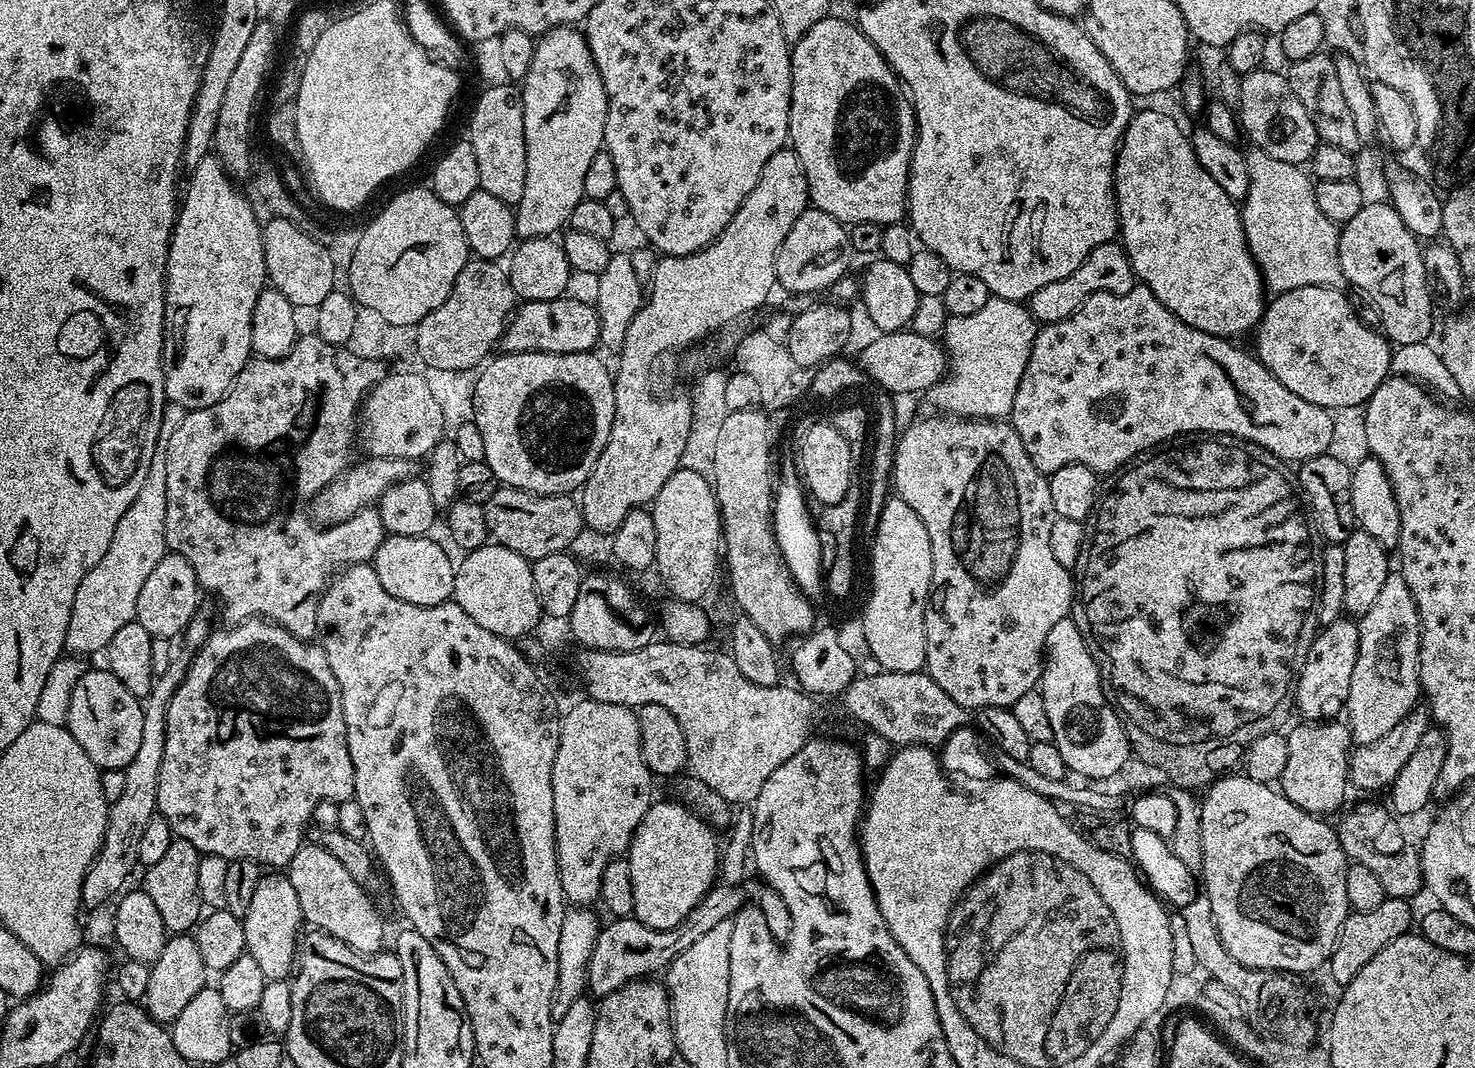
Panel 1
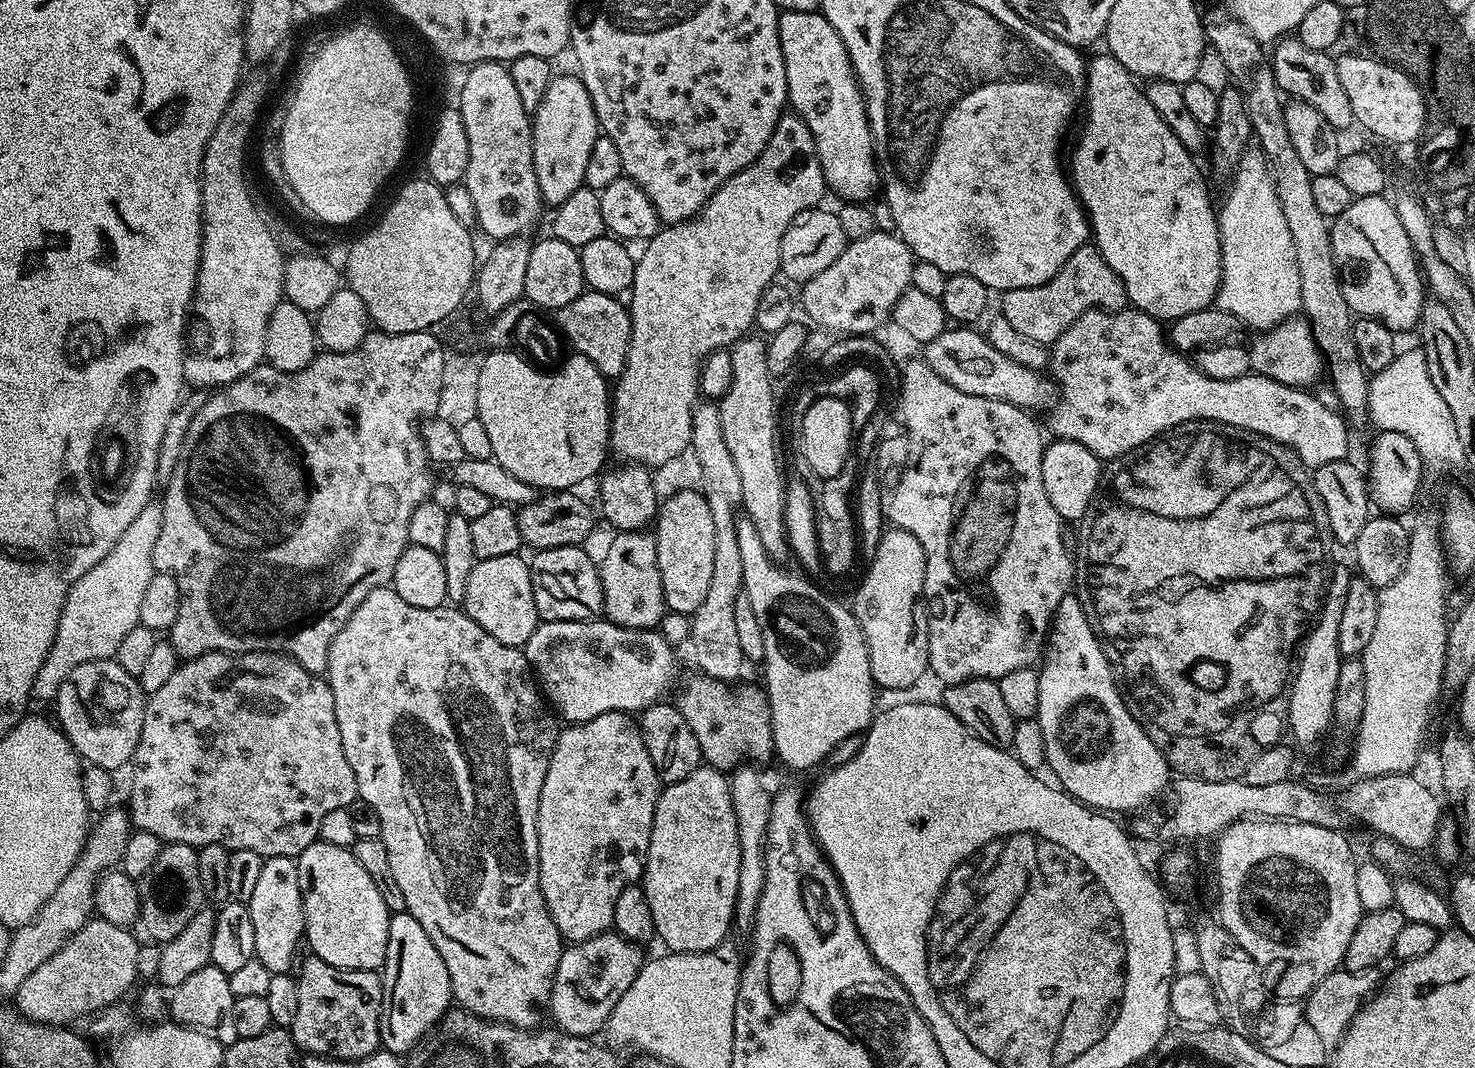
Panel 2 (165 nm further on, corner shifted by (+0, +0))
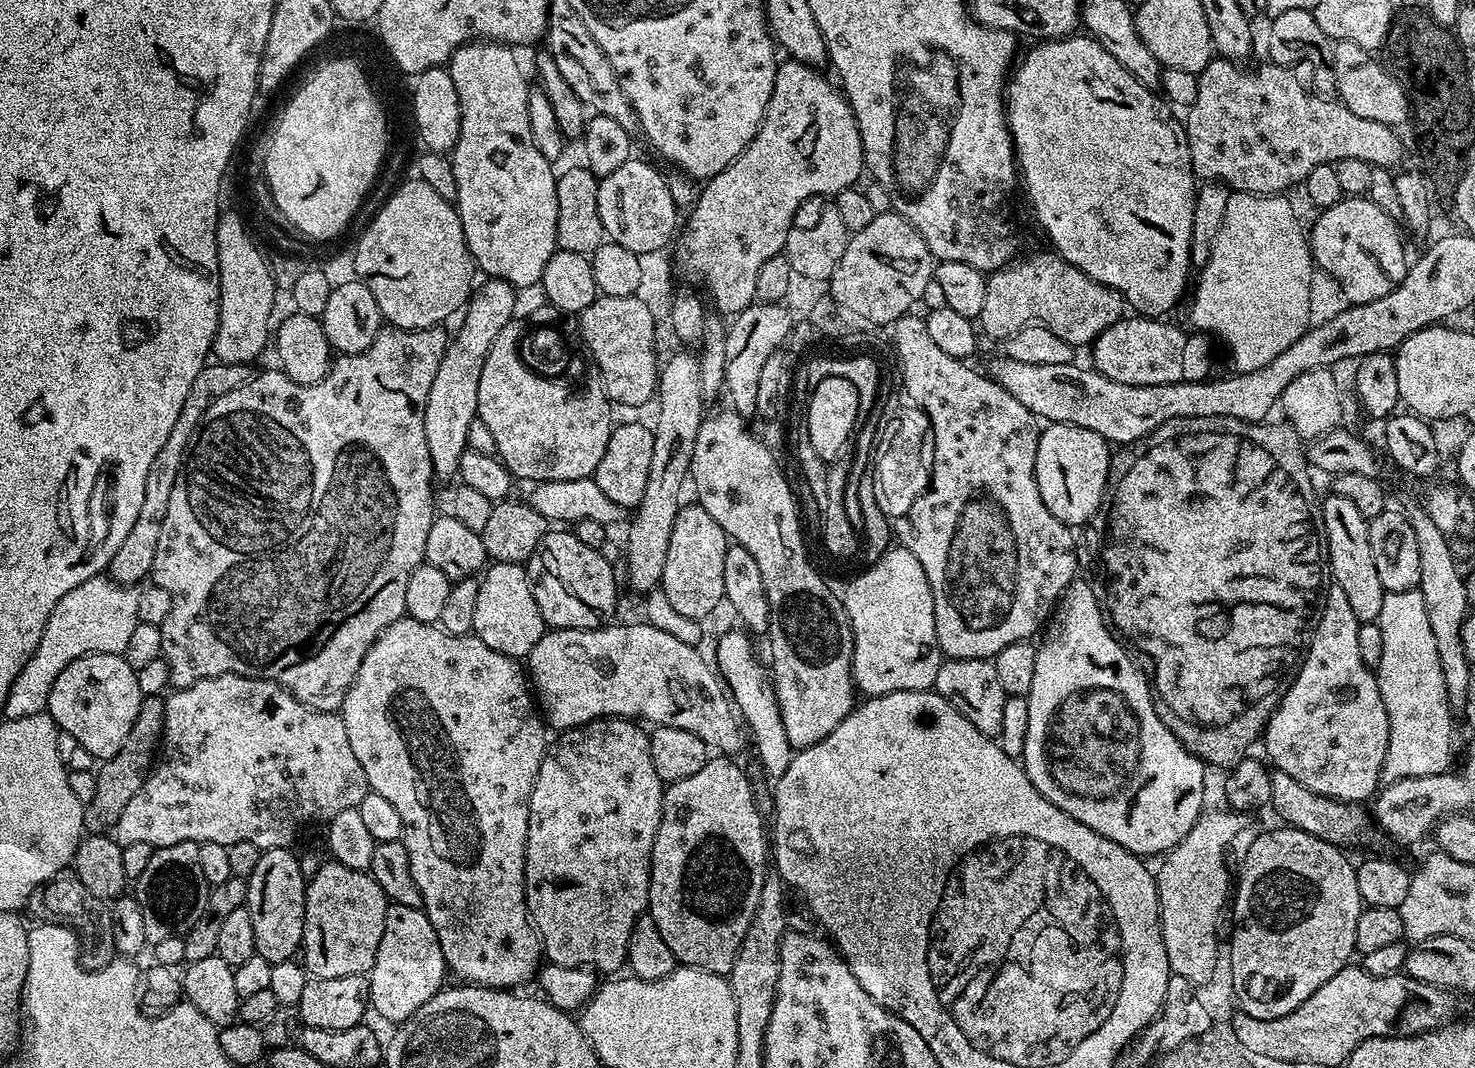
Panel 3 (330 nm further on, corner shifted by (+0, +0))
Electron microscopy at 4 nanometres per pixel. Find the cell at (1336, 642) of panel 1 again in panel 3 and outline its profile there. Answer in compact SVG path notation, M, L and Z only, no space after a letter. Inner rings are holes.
M1335 494L1325 495L1322 500L1324 514L1324 533L1328 539L1328 566L1331 579L1342 586L1350 607L1362 622L1379 621L1382 614L1384 587L1378 579L1378 569L1374 567L1374 550L1370 550L1369 517L1363 516L1346 498Z

